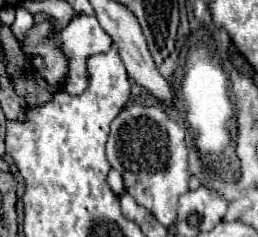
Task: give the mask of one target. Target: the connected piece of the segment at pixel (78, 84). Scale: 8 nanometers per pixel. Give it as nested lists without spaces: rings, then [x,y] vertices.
[[[76,16],[68,28],[64,28],[60,38],[60,50],[68,56],[68,76],[64,82],[64,92],[80,96],[88,88],[88,68],[86,60],[94,54],[108,52],[112,38],[100,28],[94,16]]]

